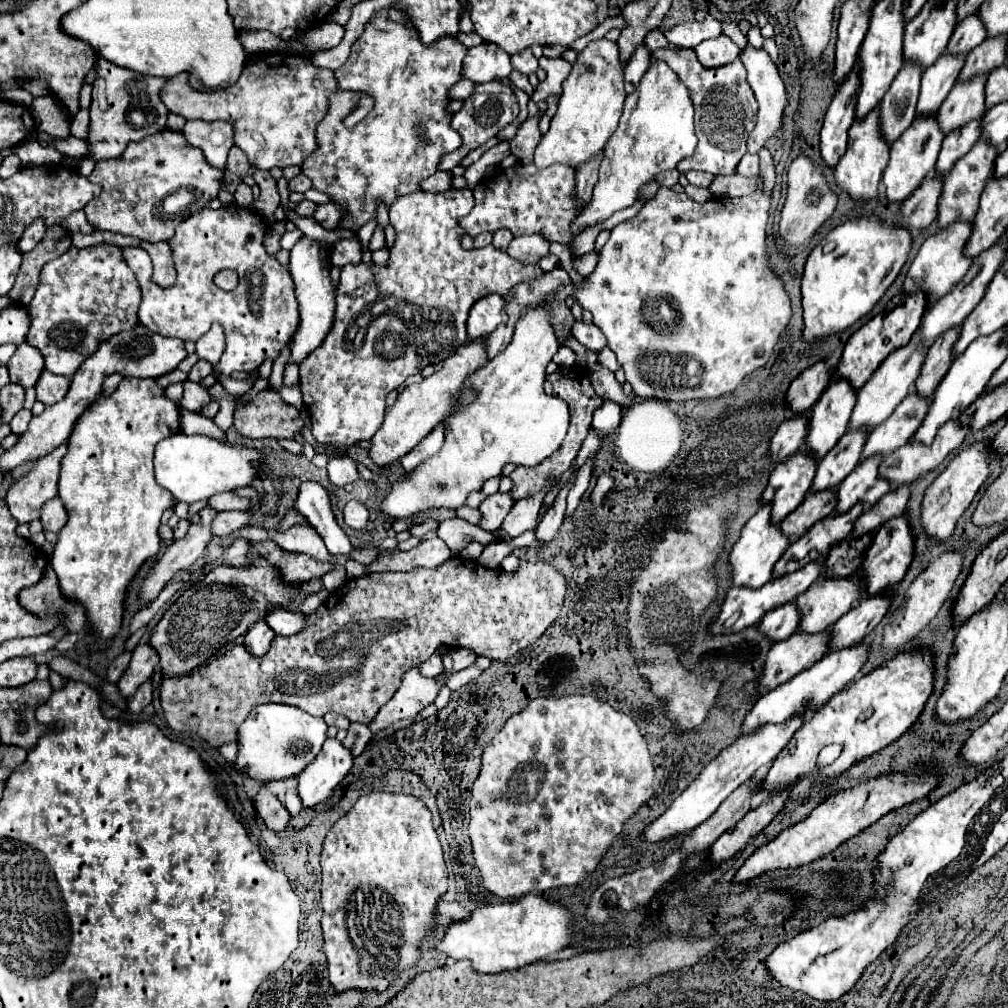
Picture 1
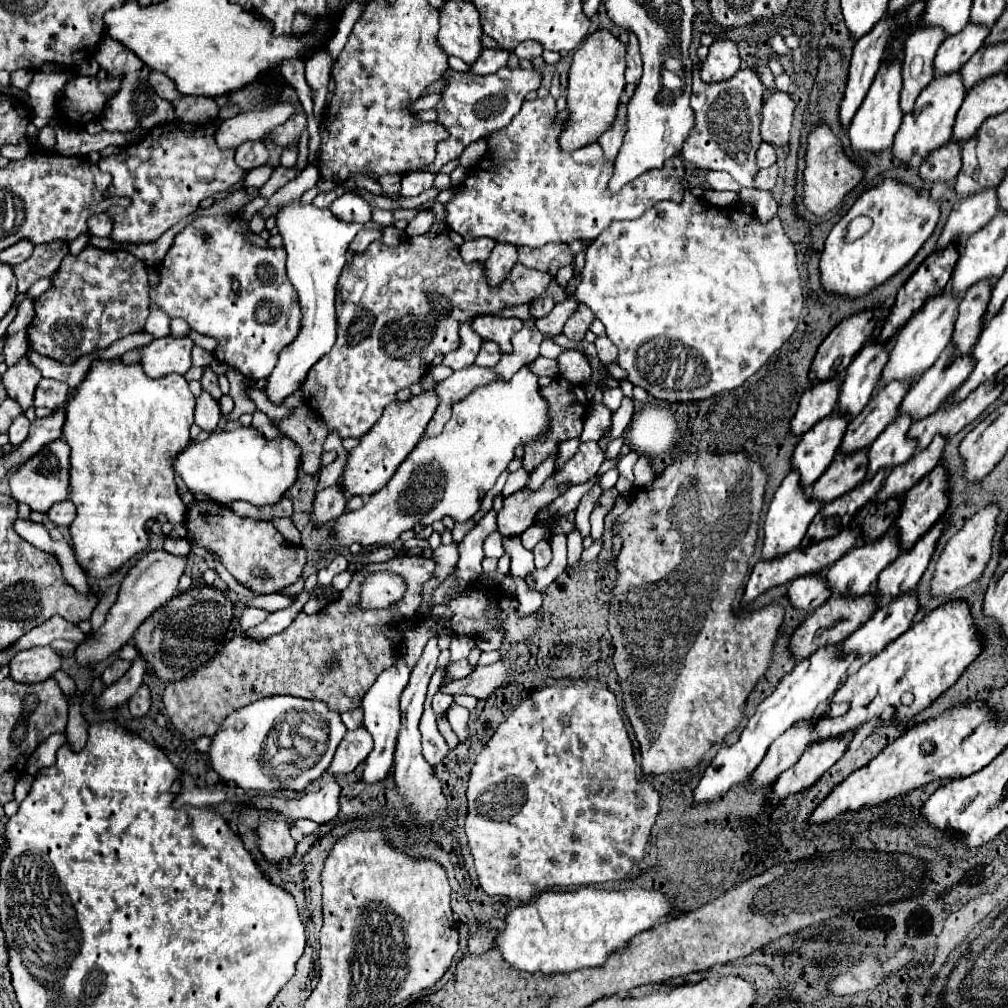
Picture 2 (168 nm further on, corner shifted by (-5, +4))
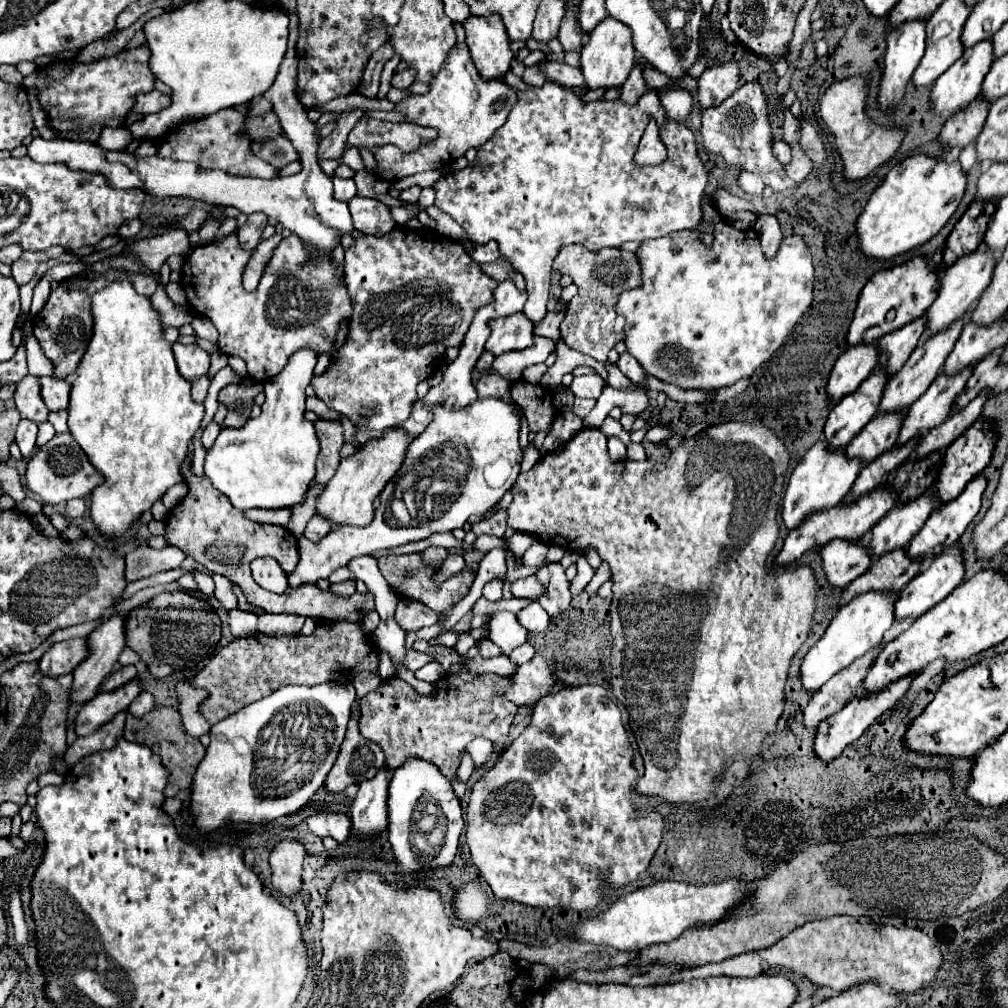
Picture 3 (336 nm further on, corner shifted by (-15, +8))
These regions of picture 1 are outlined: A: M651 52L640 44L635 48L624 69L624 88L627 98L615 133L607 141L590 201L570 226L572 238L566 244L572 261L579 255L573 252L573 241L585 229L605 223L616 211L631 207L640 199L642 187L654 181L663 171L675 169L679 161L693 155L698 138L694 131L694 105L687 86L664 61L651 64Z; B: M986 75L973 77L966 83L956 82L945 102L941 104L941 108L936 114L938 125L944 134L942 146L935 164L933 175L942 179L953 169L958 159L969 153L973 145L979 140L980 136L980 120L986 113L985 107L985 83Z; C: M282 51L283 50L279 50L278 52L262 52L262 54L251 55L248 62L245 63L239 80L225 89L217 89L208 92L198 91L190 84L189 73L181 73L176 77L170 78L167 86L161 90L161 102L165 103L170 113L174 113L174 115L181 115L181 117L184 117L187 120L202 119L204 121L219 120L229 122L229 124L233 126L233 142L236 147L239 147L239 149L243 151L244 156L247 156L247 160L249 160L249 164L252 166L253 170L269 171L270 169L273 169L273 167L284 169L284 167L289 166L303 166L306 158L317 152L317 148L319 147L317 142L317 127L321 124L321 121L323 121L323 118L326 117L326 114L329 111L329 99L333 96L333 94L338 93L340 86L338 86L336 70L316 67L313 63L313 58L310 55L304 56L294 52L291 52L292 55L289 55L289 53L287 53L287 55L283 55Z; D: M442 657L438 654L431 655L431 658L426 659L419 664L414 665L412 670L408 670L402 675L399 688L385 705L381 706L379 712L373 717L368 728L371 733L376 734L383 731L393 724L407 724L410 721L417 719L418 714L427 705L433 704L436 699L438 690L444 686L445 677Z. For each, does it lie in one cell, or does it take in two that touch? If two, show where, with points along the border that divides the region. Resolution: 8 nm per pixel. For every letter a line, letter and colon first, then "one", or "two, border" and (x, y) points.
A: two, border (650, 63), (640, 78), (638, 85), (628, 94)
B: two, border (980, 119), (973, 119), (944, 136)
C: one
D: two, border (413, 669), (428, 677), (442, 676)

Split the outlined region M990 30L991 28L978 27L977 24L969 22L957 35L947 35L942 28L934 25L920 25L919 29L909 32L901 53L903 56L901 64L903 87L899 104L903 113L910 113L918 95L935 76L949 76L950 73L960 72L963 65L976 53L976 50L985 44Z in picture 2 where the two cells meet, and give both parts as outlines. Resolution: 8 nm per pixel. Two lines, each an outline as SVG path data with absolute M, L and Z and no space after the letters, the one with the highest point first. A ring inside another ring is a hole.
M967 23L957 35L949 35L934 58L934 76L949 76L960 72L970 57L985 44L991 28Z
M920 25L906 36L901 53L903 87L899 102L904 114L910 113L918 95L934 79L934 58L949 35L939 26Z

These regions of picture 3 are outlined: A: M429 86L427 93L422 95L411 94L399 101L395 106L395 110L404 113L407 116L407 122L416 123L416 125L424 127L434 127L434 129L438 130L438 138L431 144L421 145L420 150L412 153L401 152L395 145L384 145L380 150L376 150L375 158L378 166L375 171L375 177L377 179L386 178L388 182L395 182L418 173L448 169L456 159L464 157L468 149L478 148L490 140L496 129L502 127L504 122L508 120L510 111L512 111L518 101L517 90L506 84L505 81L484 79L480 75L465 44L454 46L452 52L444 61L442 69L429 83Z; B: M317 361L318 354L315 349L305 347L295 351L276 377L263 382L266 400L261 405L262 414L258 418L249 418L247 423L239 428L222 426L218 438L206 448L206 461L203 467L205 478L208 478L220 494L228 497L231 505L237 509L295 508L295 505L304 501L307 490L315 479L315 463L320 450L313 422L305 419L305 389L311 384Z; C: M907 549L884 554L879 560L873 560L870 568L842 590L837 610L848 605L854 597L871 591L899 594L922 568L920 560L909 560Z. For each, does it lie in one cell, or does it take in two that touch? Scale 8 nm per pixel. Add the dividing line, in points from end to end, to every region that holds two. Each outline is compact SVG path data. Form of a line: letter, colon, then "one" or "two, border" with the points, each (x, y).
A: one
B: one
C: one

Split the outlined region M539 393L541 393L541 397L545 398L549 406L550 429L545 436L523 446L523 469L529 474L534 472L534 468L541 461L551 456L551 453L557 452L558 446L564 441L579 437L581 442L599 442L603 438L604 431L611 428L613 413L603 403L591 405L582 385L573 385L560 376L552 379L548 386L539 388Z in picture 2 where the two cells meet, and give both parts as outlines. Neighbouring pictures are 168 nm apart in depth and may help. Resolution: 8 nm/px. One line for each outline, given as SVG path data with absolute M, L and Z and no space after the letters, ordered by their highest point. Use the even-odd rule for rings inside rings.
M560 376L552 379L548 386L539 388L539 393L541 393L541 397L545 398L549 406L550 429L545 436L523 446L523 469L529 474L534 472L534 468L541 461L551 456L551 453L557 452L560 443L571 438L578 438L581 435L585 416L589 412L589 406L591 406L582 385L573 385Z
M603 403L589 406L589 412L585 416L583 431L579 435L581 442L596 441L603 438L605 430L611 428L612 411Z

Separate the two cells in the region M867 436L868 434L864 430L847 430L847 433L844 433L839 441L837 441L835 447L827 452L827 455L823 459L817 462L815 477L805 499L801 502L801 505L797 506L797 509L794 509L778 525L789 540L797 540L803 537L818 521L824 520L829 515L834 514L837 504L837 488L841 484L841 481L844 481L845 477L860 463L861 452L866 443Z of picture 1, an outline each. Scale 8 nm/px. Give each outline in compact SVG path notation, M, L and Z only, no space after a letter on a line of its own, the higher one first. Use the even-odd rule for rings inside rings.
M864 430L848 431L835 447L816 464L815 477L808 493L819 493L838 488L841 481L860 463L862 449L868 434Z
M837 488L819 493L808 493L801 505L778 525L789 540L797 540L806 535L818 521L834 514L837 504Z

